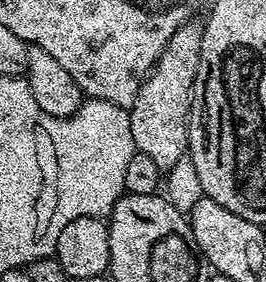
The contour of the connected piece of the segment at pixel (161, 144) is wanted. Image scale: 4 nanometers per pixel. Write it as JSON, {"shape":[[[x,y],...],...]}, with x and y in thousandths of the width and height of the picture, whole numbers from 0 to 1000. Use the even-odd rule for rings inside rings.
{"shape":[[[688,85],[635,135],[598,213],[553,259],[523,309],[515,348],[489,383],[492,457],[511,539],[575,560],[605,603],[665,589],[665,574],[707,550],[703,443],[718,404],[718,344],[733,333],[733,280],[756,220],[756,135],[763,85]]]}

